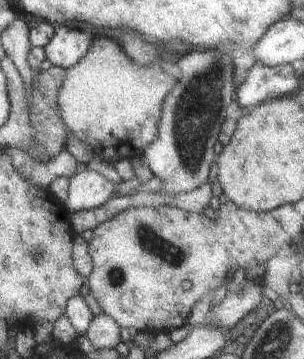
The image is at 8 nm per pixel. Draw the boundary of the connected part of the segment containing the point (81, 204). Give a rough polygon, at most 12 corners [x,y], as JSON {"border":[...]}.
{"border":[[86,169],[72,178],[65,208],[101,208],[119,184]]}

